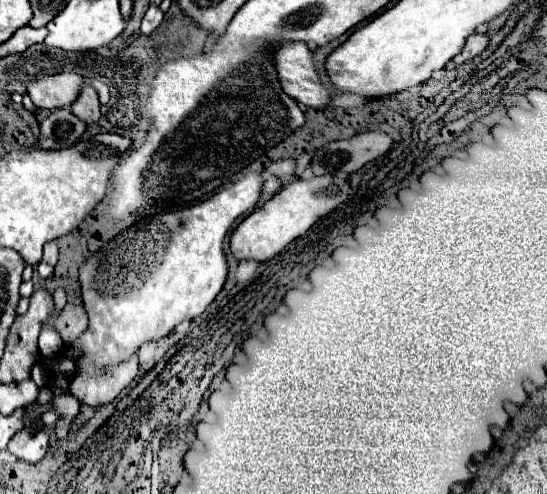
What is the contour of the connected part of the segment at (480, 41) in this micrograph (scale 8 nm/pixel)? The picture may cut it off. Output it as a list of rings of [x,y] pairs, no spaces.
[[[471,33],[471,35],[467,37],[465,45],[463,45],[463,51],[453,57],[453,63],[461,65],[461,63],[473,59],[475,55],[479,55],[479,53],[487,47],[487,43],[489,43],[489,35],[487,35],[487,33]]]

